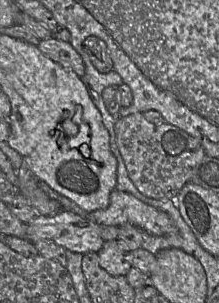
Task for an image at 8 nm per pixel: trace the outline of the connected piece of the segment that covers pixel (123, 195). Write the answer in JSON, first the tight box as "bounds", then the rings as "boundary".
{"bounds":[39,181,176,236],"boundary":[[[39,181],[39,186],[45,193],[48,194],[48,196],[60,202],[63,211],[72,212],[101,226],[120,227],[124,224],[131,224],[135,227],[138,227],[142,231],[155,236],[164,236],[172,234],[176,231],[176,226],[167,213],[140,201],[130,193],[124,191],[119,191],[117,189],[113,190],[110,194],[110,202],[107,208],[88,213],[78,207],[70,199],[54,191],[45,182]]]}

